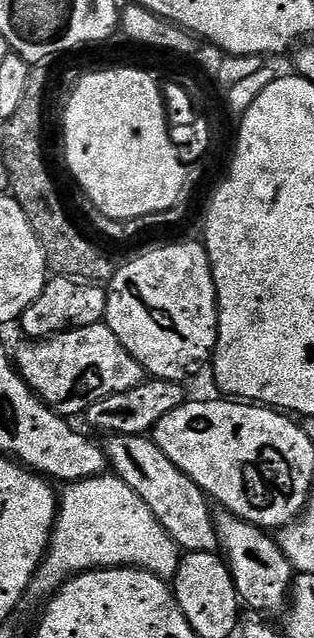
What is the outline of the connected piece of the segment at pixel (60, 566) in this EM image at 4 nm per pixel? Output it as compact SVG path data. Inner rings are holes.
M102 474L92 476L90 480L74 480L64 485L65 493L59 496L57 520L53 524L53 535L49 537L49 546L33 579L29 581L25 597L20 607L40 609L42 605L53 599L57 591L69 580L81 572L92 572L103 568L142 568L162 578L172 578L177 575L179 549L175 541L163 530L163 526L151 514L147 502L127 486L118 476Z

